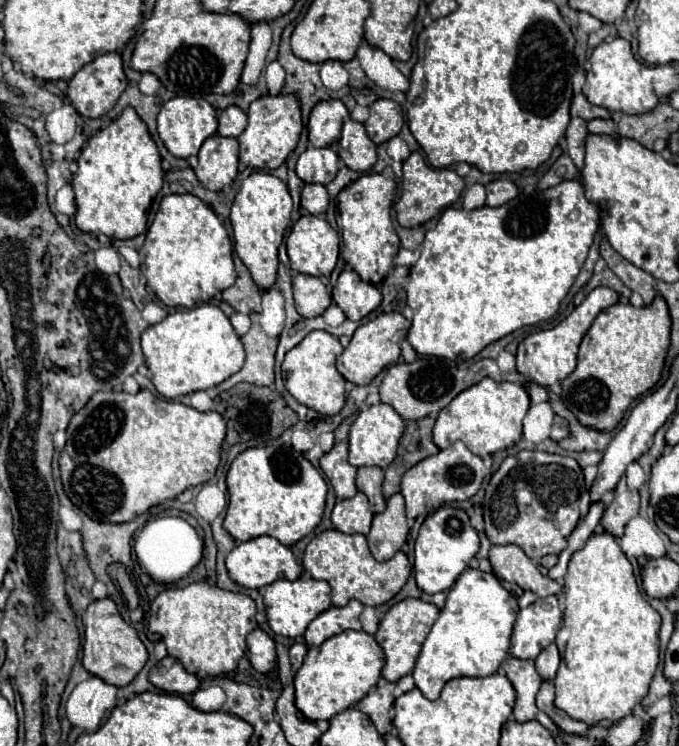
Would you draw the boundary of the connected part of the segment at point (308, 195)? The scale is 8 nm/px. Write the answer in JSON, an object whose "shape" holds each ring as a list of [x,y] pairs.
{"shape":[[[318,183],[304,185],[304,189],[302,189],[302,207],[312,215],[322,217],[326,213],[326,207],[328,207],[326,187],[318,185]]]}

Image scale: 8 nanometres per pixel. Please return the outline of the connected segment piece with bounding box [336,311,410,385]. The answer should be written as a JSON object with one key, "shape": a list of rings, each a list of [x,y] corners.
{"shape":[[[396,311],[378,315],[376,319],[362,323],[354,331],[350,345],[344,349],[344,353],[336,361],[340,375],[346,381],[352,381],[354,385],[368,385],[384,367],[388,367],[400,359],[400,343],[406,339],[408,329],[410,329],[410,321]]]}

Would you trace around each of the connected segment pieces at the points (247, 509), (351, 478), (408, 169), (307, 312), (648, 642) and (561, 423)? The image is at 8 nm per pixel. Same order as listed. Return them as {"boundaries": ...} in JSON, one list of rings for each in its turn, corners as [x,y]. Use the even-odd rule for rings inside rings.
{"boundaries":[[[[254,447],[242,451],[228,469],[226,485],[228,511],[224,517],[224,529],[236,541],[268,535],[286,547],[314,531],[322,519],[328,493],[318,469],[292,447]]],[[[340,441],[332,447],[330,453],[324,453],[320,467],[330,479],[330,485],[336,491],[338,499],[350,499],[358,493],[356,489],[356,467],[348,463],[348,443]]],[[[412,153],[404,161],[404,181],[401,183],[401,194],[396,203],[396,219],[402,227],[418,227],[432,217],[436,217],[442,209],[450,207],[458,201],[464,189],[464,179],[456,175],[452,169],[434,169],[430,167],[420,153]]],[[[300,273],[292,279],[292,289],[294,289],[296,311],[300,311],[300,315],[308,319],[322,315],[326,307],[332,303],[328,287],[318,277]]],[[[610,533],[592,535],[586,545],[572,555],[564,575],[564,595],[564,625],[556,635],[562,661],[554,679],[554,705],[582,723],[596,725],[604,719],[618,723],[632,715],[632,709],[648,695],[650,681],[658,667],[658,631],[662,619],[638,591],[632,565]]],[[[554,417],[554,425],[550,431],[552,441],[562,441],[568,435],[568,423],[562,417]]]]}

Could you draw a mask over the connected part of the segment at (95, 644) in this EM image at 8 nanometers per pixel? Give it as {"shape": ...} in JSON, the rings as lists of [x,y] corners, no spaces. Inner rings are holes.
{"shape":[[[110,597],[92,601],[82,615],[82,623],[84,623],[84,645],[82,645],[84,669],[114,687],[128,685],[138,675],[138,671],[144,667],[144,663],[148,659],[146,647],[138,639],[136,629],[130,627],[118,615],[116,603]]]}

